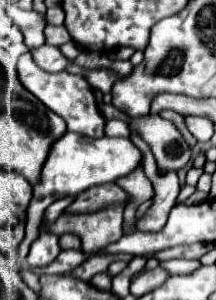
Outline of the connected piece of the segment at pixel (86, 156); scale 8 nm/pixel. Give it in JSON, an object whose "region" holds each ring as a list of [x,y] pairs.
{"region":[[[66,132],[62,138],[58,138],[50,152],[48,158],[42,166],[40,172],[40,180],[32,186],[32,200],[30,200],[30,208],[26,214],[26,238],[18,248],[18,256],[24,260],[28,254],[30,244],[38,238],[38,226],[40,220],[46,212],[46,208],[64,198],[64,196],[76,196],[92,186],[98,184],[106,184],[106,182],[114,182],[126,174],[130,174],[134,168],[138,168],[142,164],[142,154],[140,150],[130,142],[130,138],[110,138],[110,136],[102,136],[102,138],[86,138],[82,134],[76,132]]]}

